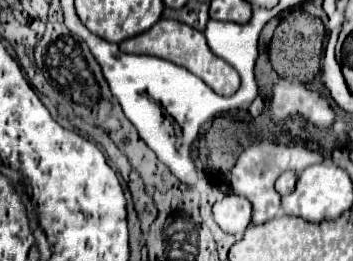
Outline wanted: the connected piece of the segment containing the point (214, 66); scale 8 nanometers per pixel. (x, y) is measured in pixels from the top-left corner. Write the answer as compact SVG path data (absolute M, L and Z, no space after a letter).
M161 19L155 27L151 27L143 35L135 35L135 37L123 41L119 47L121 47L123 53L143 53L143 55L161 57L165 61L173 61L175 65L185 67L187 71L197 75L201 81L205 81L219 95L233 95L239 89L237 71L229 63L225 63L221 57L213 55L213 51L207 47L207 41L205 41L203 33L195 31L193 27L189 27L181 21Z

